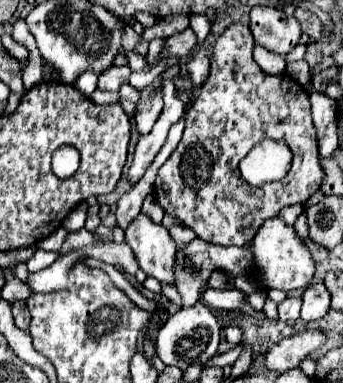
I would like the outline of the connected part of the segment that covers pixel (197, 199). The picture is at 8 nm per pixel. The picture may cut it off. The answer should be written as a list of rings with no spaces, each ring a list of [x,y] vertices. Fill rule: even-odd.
[[[234,23],[216,41],[210,77],[202,85],[192,107],[188,109],[182,141],[174,149],[174,153],[168,157],[168,161],[158,169],[156,185],[154,185],[156,199],[166,213],[176,217],[186,227],[190,227],[204,241],[222,245],[222,247],[246,245],[266,219],[276,217],[282,207],[296,205],[296,203],[304,205],[320,189],[324,179],[324,169],[318,157],[318,137],[310,117],[308,93],[288,75],[264,73],[252,59],[252,51],[254,51],[254,41],[252,41],[252,33],[248,25]],[[280,123],[284,125],[284,141],[294,155],[290,171],[286,173],[284,179],[276,183],[268,183],[266,187],[250,187],[250,183],[246,183],[240,177],[238,163],[246,157],[248,145],[260,143],[264,137],[268,137],[268,131],[278,129],[276,125]]]

